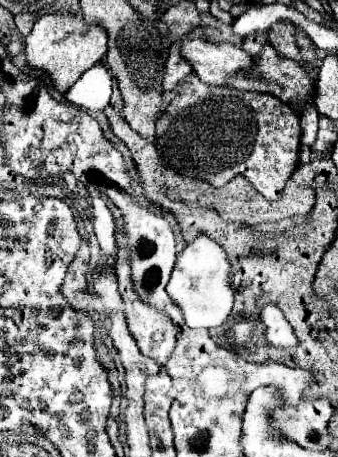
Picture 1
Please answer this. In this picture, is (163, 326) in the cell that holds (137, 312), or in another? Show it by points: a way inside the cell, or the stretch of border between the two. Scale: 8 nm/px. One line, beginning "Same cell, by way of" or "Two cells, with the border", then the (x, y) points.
Same cell, by way of (149, 322)

